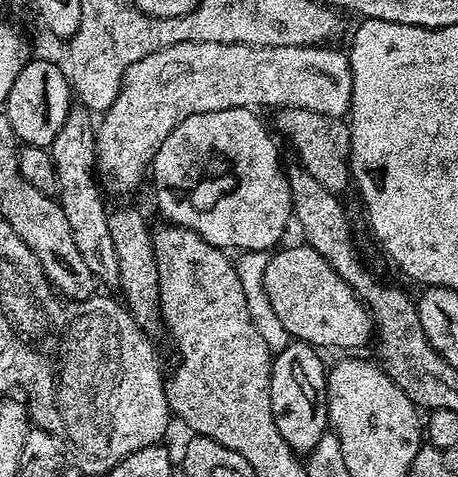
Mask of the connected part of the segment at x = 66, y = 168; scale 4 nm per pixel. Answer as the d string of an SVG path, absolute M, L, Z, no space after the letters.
M83 106L71 107L62 124L58 128L58 136L54 136L50 153L56 169L58 201L66 212L66 220L70 220L72 229L71 245L76 246L84 266L96 278L101 278L108 286L115 287L119 283L118 252L114 252L114 240L108 227L109 211L104 211L100 200L101 189L98 187L96 169L96 132L94 118Z

